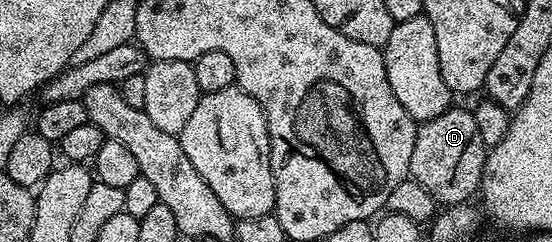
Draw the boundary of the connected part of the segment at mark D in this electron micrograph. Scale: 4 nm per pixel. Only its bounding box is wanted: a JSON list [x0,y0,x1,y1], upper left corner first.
[408,106,486,206]

